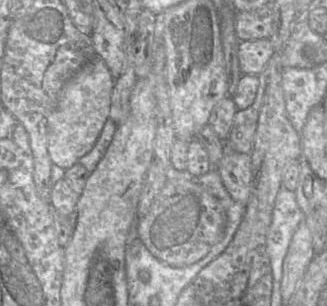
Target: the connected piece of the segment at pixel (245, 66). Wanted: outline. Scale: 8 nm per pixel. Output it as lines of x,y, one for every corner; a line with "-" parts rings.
270,39
240,41
238,57
242,73
259,75
274,53
275,50

